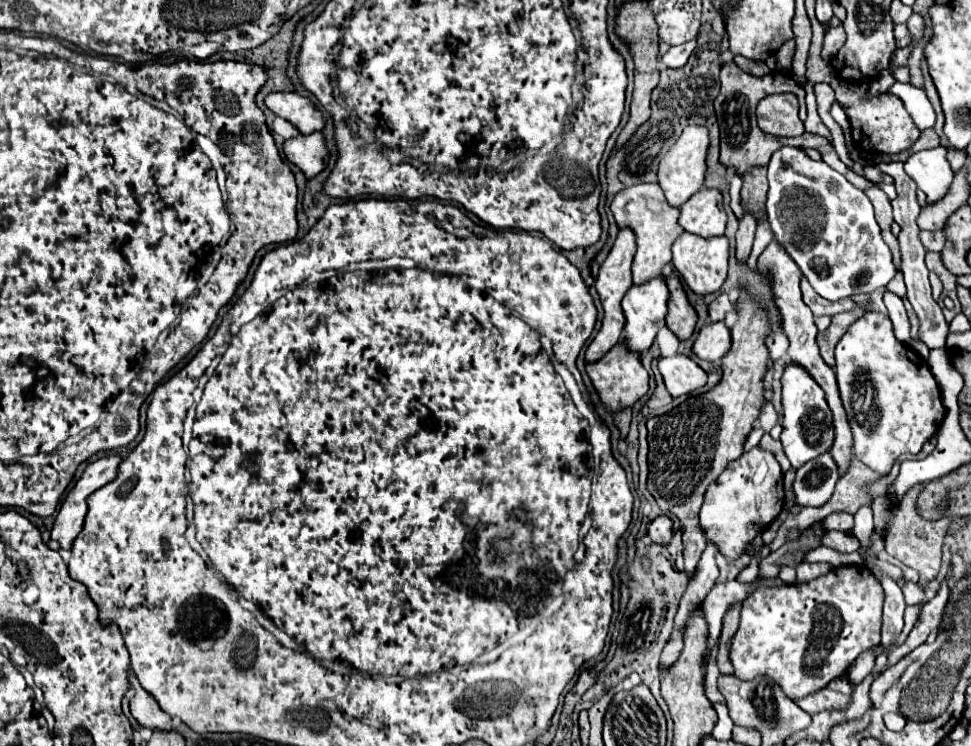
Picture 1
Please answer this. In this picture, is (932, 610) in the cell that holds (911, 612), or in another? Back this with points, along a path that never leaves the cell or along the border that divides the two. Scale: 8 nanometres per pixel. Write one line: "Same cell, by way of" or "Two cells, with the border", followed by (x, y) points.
Two cells, with the border (896, 646), (902, 645), (909, 636), (909, 633), (911, 633), (911, 629), (915, 627), (922, 609), (921, 605)

